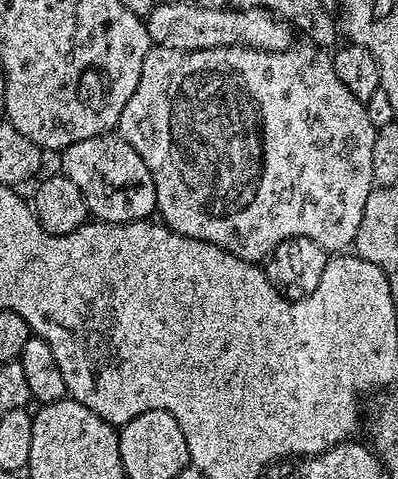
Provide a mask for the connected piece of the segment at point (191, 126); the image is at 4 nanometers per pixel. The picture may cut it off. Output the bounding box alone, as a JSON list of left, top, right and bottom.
[119,42,377,261]

